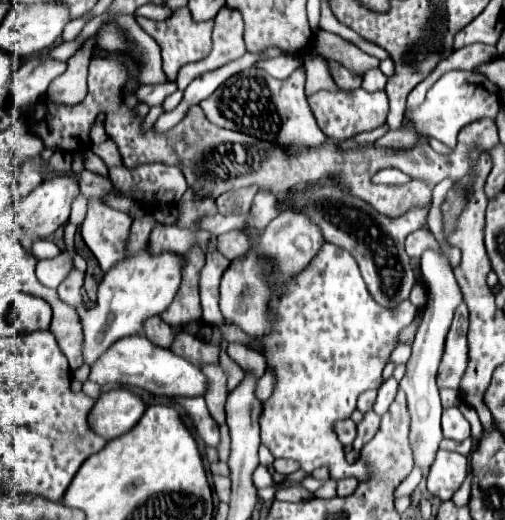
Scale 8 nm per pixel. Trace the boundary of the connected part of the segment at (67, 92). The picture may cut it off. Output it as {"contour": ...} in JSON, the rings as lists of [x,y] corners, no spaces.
{"contour":[[[96,34],[90,36],[88,42],[84,44],[84,48],[78,50],[68,60],[68,70],[50,84],[48,96],[52,100],[62,102],[62,104],[78,104],[80,100],[84,100],[84,96],[88,92],[88,65],[94,46],[96,46]]]}

